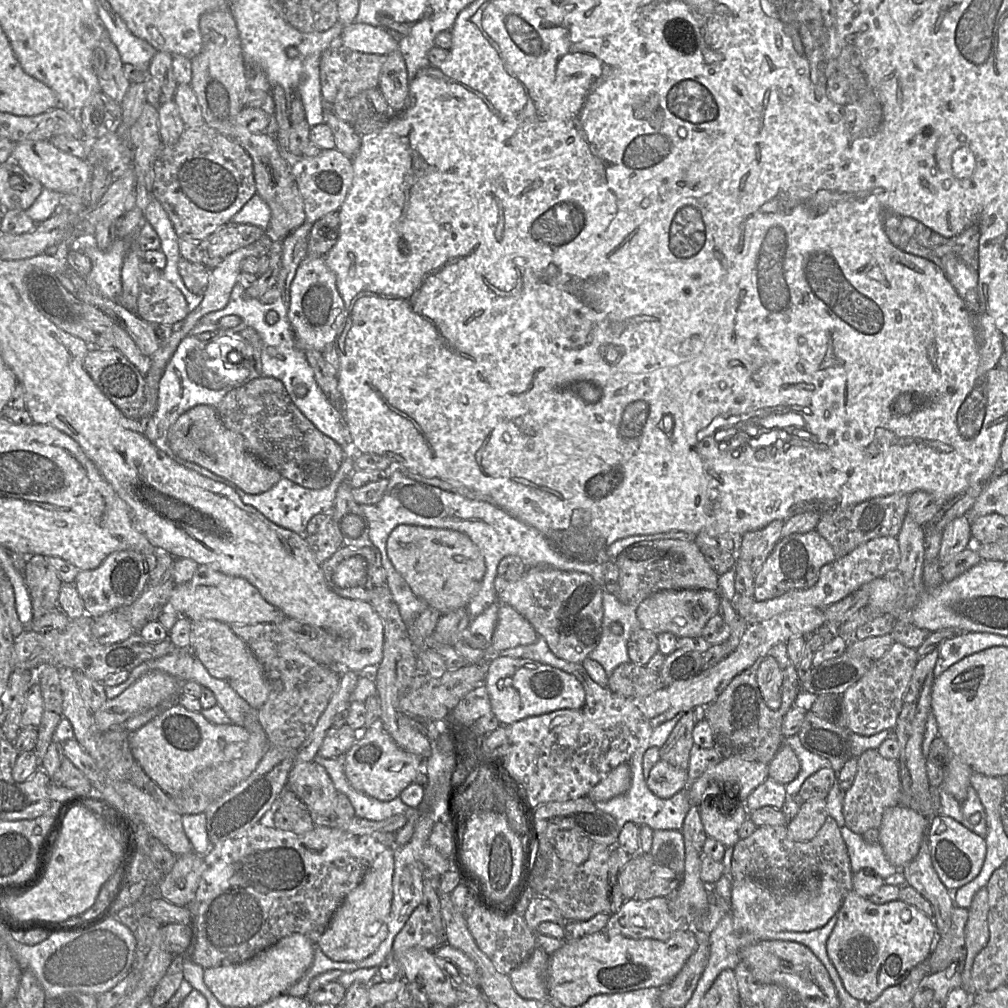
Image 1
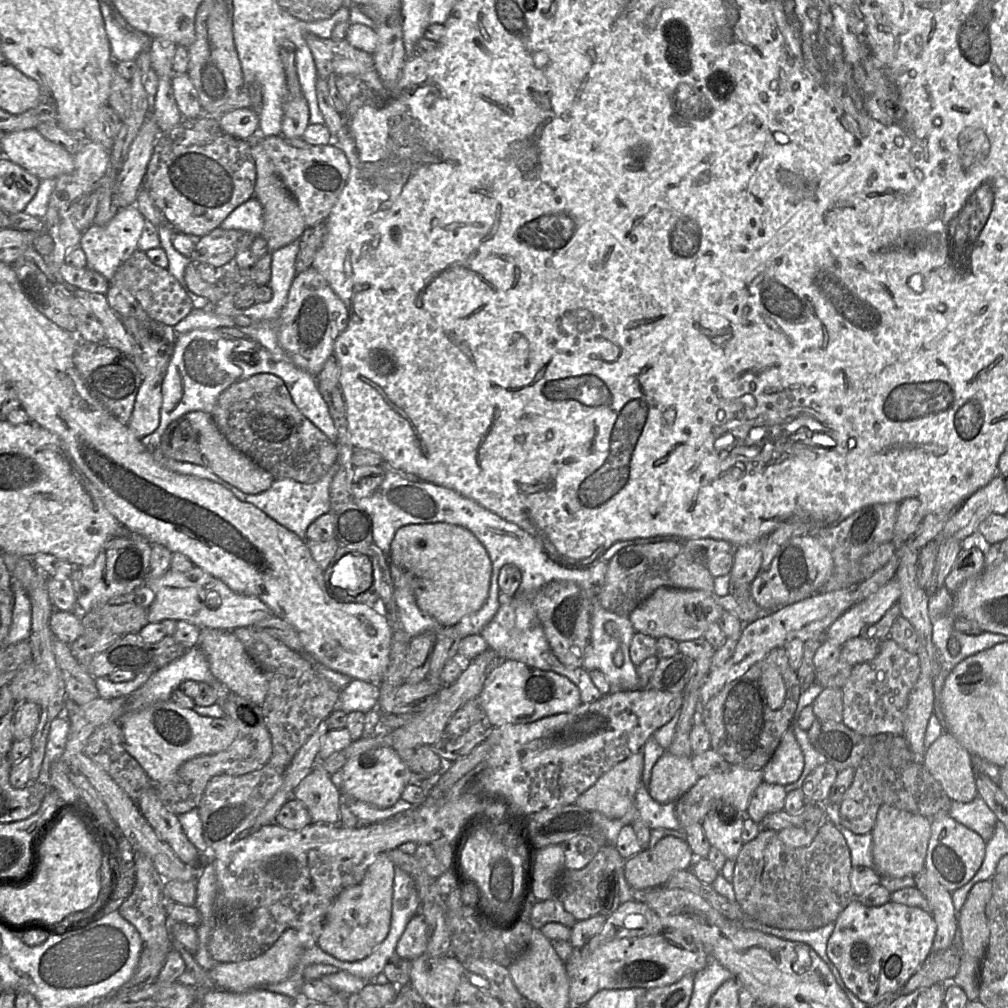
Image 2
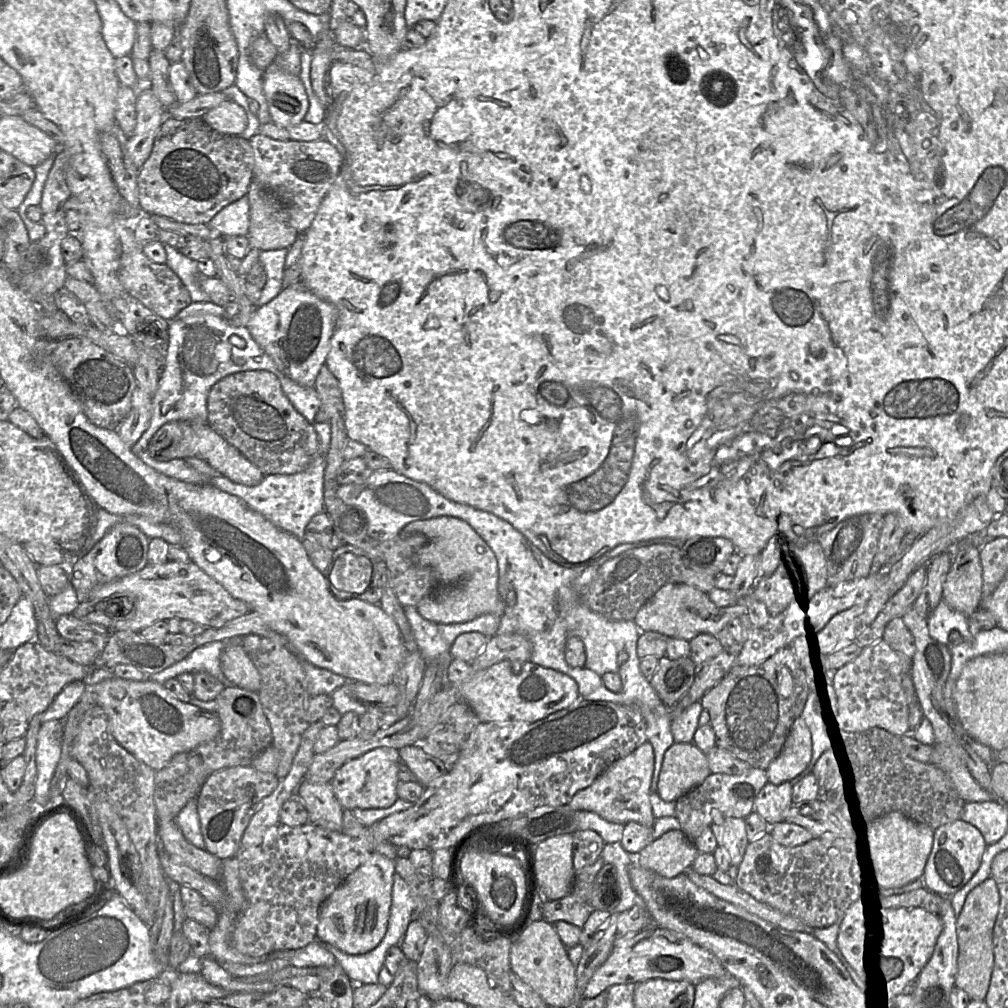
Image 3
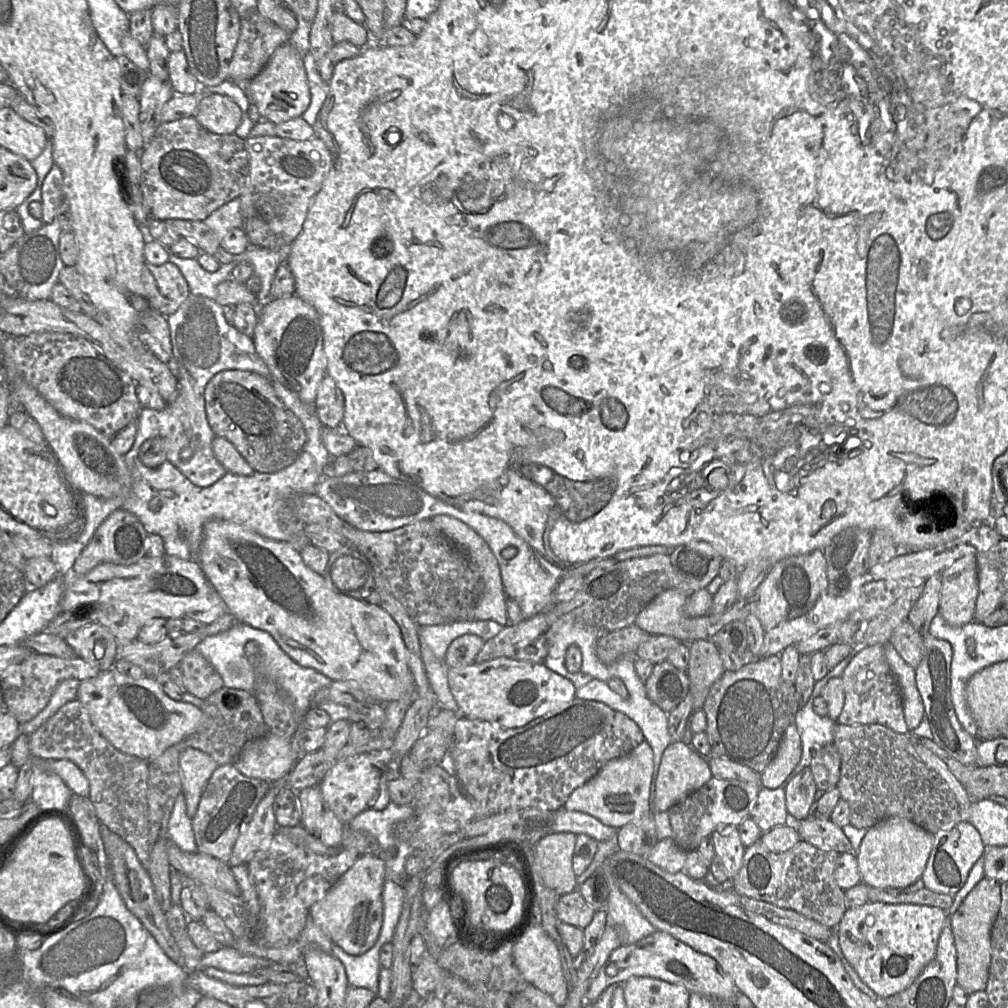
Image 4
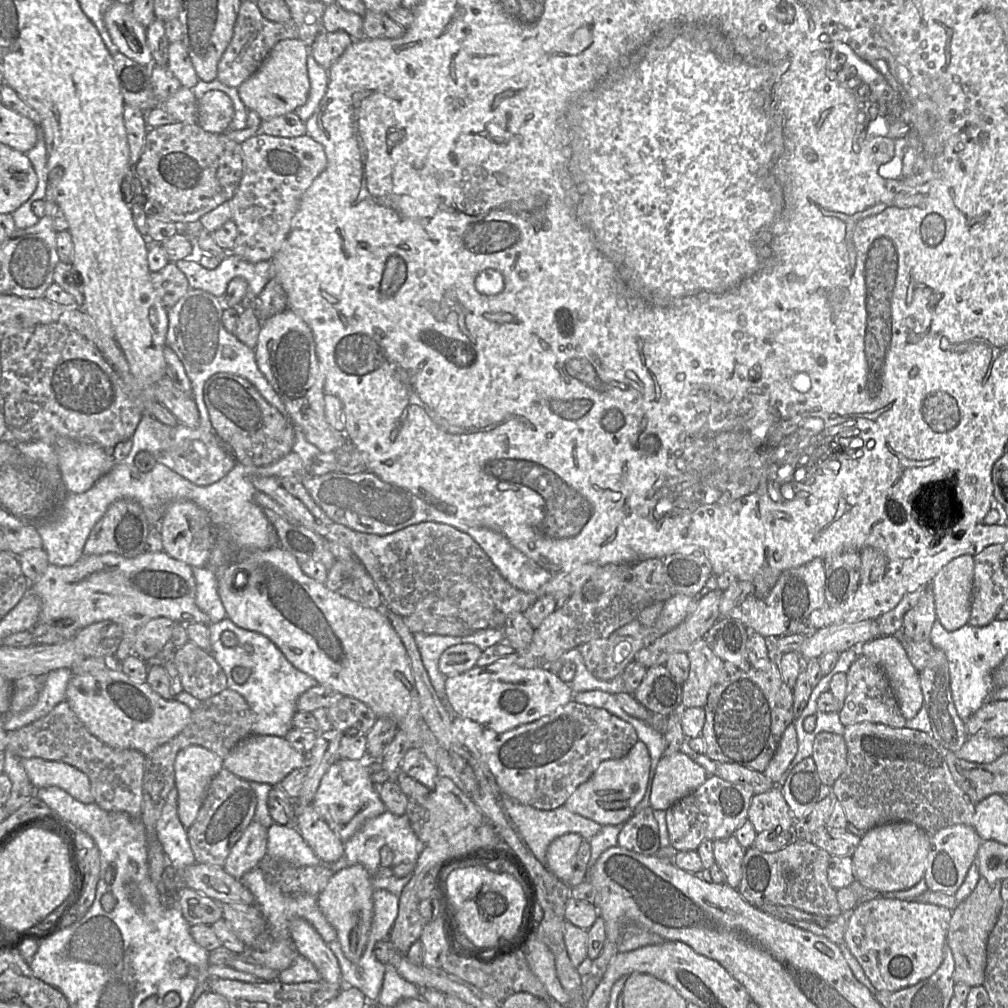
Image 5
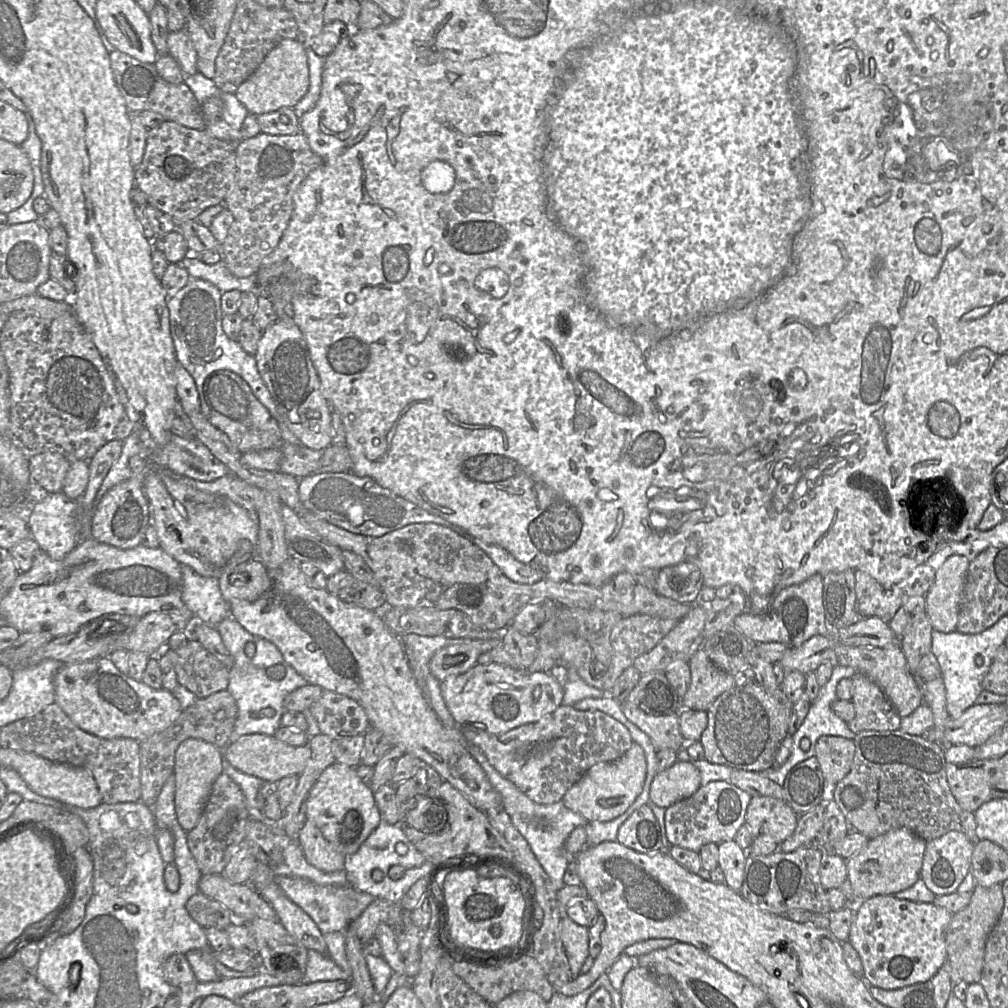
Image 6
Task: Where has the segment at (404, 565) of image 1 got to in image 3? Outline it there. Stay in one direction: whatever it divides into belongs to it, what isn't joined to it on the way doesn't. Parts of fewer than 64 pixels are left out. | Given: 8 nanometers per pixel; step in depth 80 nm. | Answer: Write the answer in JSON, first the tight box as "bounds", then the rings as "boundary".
{"bounds":[400,516,506,624],"boundary":[[[452,516],[410,522],[400,533],[417,532],[424,534],[428,543],[417,552],[415,562],[430,568],[440,584],[440,591],[416,605],[419,615],[436,624],[468,622],[483,614],[501,617],[506,603],[498,590],[498,563],[481,536],[466,521]]]}

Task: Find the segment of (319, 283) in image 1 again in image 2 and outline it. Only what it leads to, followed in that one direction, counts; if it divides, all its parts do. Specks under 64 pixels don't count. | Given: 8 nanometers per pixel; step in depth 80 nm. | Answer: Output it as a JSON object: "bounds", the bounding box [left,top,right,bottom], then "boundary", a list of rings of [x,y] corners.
{"bounds":[278,267,348,376],"boundary":[[[309,267],[294,277],[288,292],[287,303],[281,311],[278,321],[280,347],[297,367],[317,376],[326,360],[333,355],[334,342],[347,325],[348,311],[325,278],[313,267]]]}

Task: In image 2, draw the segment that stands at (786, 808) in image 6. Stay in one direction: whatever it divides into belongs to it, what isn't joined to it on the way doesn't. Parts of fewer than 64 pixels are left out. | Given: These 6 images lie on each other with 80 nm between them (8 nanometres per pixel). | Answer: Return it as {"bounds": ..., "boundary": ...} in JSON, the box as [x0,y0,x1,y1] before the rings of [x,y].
{"bounds":[746,781,786,825],"boundary":[[[763,781],[752,794],[746,815],[761,825],[765,816],[783,810],[786,795],[784,786]]]}

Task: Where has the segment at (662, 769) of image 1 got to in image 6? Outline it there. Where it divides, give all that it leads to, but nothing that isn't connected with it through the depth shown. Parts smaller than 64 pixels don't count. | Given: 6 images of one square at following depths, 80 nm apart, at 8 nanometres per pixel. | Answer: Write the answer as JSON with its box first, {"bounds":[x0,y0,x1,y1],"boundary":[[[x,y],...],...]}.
{"bounds":[650,760,701,808],"boundary":[[[677,760],[671,767],[657,772],[650,788],[650,802],[668,808],[689,798],[701,787],[699,770],[690,761]]]}

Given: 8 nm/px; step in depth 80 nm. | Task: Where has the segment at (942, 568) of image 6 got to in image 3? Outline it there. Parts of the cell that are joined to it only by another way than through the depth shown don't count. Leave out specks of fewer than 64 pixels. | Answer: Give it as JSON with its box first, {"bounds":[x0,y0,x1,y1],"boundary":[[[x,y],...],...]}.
{"bounds":[942,546,982,616],"boundary":[[[968,546],[954,554],[943,585],[942,600],[968,616],[979,609],[982,585],[980,547]]]}

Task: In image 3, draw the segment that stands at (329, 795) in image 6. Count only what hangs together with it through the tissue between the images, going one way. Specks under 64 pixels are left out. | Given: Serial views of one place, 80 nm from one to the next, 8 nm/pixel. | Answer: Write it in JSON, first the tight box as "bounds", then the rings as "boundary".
{"bounds":[330,748,399,810],"boundary":[[[377,748],[344,763],[336,771],[330,785],[344,810],[389,808],[398,799],[399,766],[399,750]]]}

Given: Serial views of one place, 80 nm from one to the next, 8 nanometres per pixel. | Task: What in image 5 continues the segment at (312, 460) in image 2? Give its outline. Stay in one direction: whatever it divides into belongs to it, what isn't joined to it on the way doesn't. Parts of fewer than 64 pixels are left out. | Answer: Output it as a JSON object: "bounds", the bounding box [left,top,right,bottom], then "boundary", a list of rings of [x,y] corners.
{"bounds":[203,372,295,466],"boundary":[[[225,372],[214,374],[205,382],[203,395],[215,434],[237,462],[266,466],[292,451],[295,426],[245,378]]]}

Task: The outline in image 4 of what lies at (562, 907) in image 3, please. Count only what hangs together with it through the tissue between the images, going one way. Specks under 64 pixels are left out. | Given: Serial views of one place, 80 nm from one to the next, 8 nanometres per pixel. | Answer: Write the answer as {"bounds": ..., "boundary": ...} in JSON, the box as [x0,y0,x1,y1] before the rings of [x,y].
{"bounds":[556,890,595,929],"boundary":[[[577,890],[561,895],[556,904],[558,921],[581,929],[584,929],[590,924],[594,913],[595,910],[585,901]]]}

